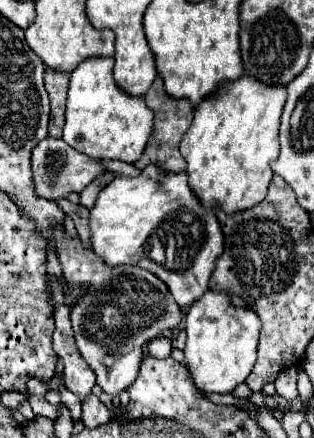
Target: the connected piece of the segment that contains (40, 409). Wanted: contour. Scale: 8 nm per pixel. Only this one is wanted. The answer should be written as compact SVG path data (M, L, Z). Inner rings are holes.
M29 397L29 405L31 409L35 411L35 415L43 415L43 417L49 417L51 421L57 419L57 405L51 405L47 403L45 397Z

